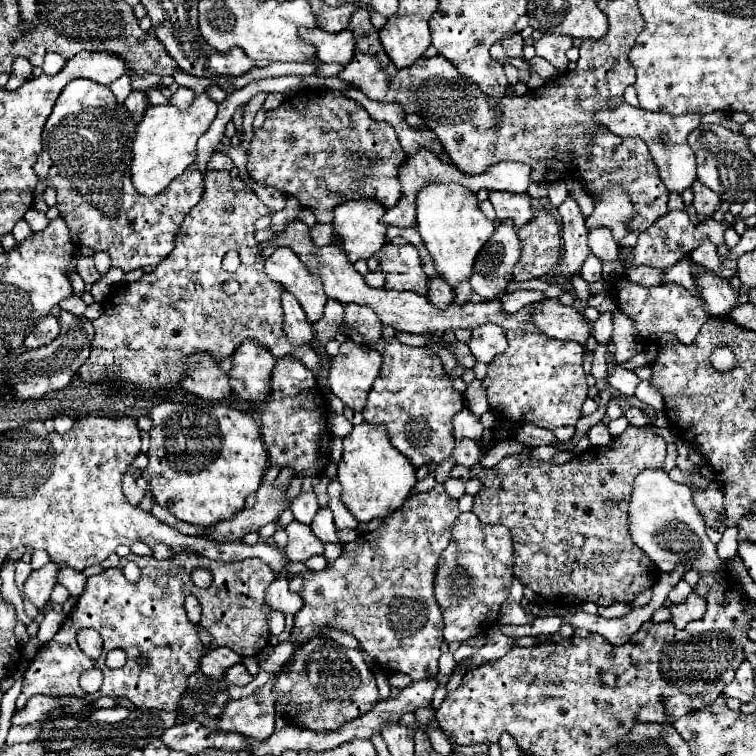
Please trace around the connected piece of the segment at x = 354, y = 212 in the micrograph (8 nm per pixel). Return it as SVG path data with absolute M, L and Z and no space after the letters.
M368 197L344 201L342 205L338 205L334 209L334 223L332 225L334 225L336 235L342 239L342 245L340 245L342 251L346 251L346 255L352 263L358 259L368 259L370 255L378 253L382 249L382 245L386 243L388 225L380 221L384 213L386 213L386 207L378 199L368 199Z

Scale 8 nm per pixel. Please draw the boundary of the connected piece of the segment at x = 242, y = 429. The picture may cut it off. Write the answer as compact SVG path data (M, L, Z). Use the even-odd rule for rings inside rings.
M192 399L188 403L160 403L154 405L148 415L152 417L154 427L150 431L150 449L146 453L148 467L142 471L142 477L148 479L156 503L180 521L194 525L216 525L242 511L244 499L260 487L262 477L270 467L256 421L242 411L218 403L206 403L202 399Z

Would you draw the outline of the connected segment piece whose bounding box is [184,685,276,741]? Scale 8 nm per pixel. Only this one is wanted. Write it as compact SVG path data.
M264 685L260 691L256 691L250 697L232 699L224 707L222 715L216 719L208 717L206 713L198 713L198 715L186 717L184 721L198 721L210 729L232 731L232 733L240 733L240 735L264 741L272 735L274 721L276 721L272 685Z

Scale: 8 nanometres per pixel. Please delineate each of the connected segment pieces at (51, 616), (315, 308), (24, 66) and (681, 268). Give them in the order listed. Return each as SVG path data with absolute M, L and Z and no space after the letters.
M46 608L45 611L44 620L39 624L40 628L37 633L37 639L41 646L53 638L65 621L63 616L51 608Z
M278 247L266 259L264 271L284 289L290 289L290 293L302 305L310 323L316 323L322 317L324 305L328 301L322 289L322 279L318 273L310 271L290 247Z
M18 57L18 59L14 61L14 75L20 77L20 79L28 79L28 77L32 75L32 65L30 65L30 61L24 59L24 57Z
M686 253L674 267L668 267L668 269L664 271L664 283L678 283L678 285L682 285L684 289L688 289L694 297L700 299L698 287L694 285L692 275L690 275L690 265L692 265L692 259L690 259L690 253Z

